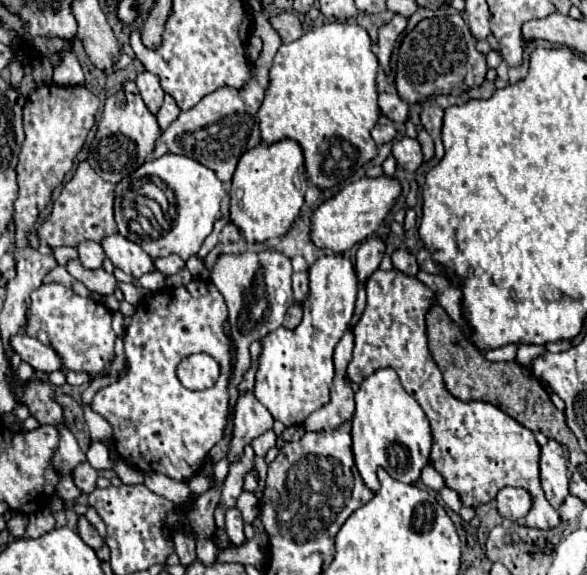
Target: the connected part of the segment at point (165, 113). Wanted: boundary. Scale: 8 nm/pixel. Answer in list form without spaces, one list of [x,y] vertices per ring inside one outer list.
[[[165,95],[165,101],[163,101],[163,107],[159,109],[157,113],[157,121],[159,121],[159,127],[161,129],[167,129],[171,125],[171,121],[175,121],[179,117],[181,109],[177,107],[175,99],[171,95]]]

